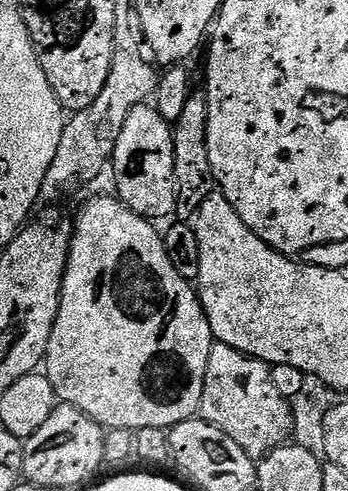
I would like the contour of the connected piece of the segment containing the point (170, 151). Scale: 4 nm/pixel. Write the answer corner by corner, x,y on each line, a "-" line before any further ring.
152,104
136,106
119,134
111,160
111,173
117,184
115,196
141,217
172,218
177,211
177,180
175,179
175,147
173,127
159,115

